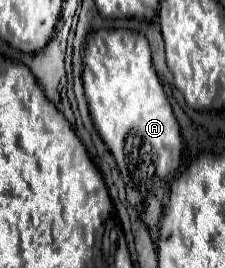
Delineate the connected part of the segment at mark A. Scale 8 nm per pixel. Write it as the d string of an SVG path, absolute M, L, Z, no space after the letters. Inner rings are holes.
M125 29L93 31L83 51L83 87L95 129L119 165L127 199L151 229L167 203L167 181L181 161L183 139L155 73L147 37Z

